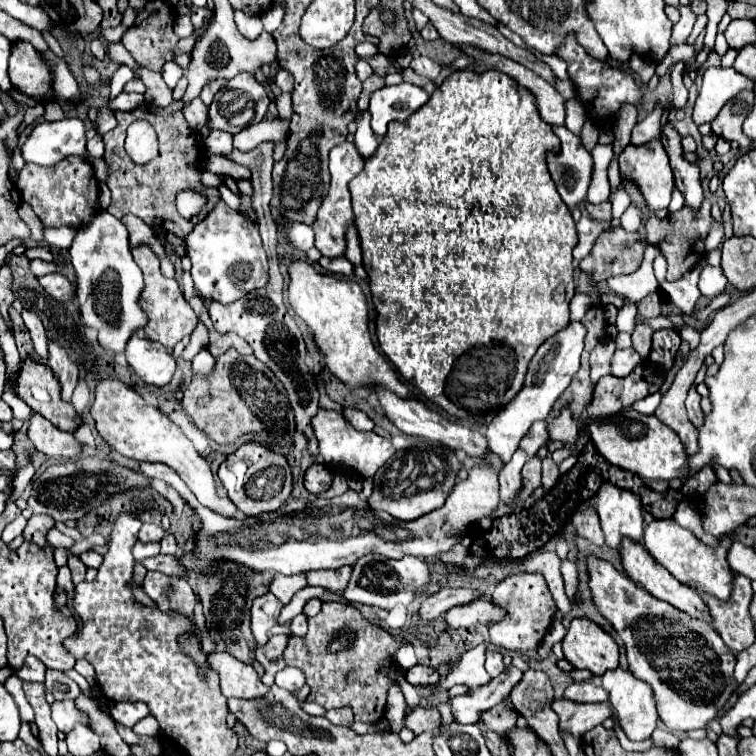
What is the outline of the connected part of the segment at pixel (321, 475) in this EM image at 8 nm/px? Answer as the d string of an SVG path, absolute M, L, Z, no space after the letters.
M315 463L307 469L305 473L305 489L309 493L315 493L315 495L321 495L325 493L329 487L331 487L331 481L333 481L333 469L323 465L323 463Z

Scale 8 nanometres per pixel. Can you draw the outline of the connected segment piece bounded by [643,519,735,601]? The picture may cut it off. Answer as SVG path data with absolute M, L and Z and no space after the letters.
M655 519L645 527L643 547L649 551L651 557L657 559L661 567L665 567L679 583L691 587L695 591L703 591L705 595L713 595L721 601L727 601L733 591L735 571L729 567L727 553L731 549L731 533L719 537L719 545L705 545L699 541L689 529L681 527L675 519Z

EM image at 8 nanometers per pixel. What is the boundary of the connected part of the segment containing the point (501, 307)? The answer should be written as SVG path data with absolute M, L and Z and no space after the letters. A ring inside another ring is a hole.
M471 69L453 71L431 95L431 99L411 115L411 119L389 123L389 131L377 151L365 161L363 171L351 179L349 191L355 213L355 227L363 251L363 267L369 275L369 287L377 309L377 339L387 359L395 365L401 377L419 389L423 397L439 405L457 419L477 419L479 415L495 415L523 387L525 371L535 355L535 347L547 341L555 331L569 323L569 301L575 291L575 269L571 249L577 243L575 221L571 211L559 197L555 183L547 171L547 153L559 153L559 137L551 125L539 119L539 109L531 91L519 87L515 79L501 71L475 73Z

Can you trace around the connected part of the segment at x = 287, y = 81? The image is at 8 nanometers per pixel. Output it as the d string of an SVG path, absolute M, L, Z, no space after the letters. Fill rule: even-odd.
M279 69L277 77L275 77L275 83L277 83L277 87L279 87L283 93L291 93L291 87L293 87L293 79L291 79L291 75L289 75L287 71Z

